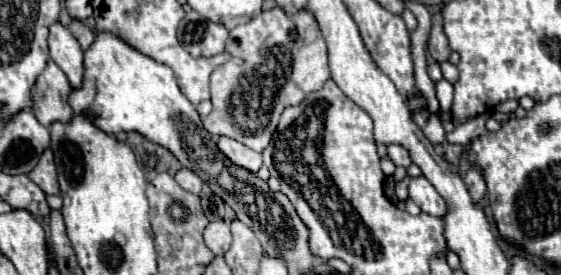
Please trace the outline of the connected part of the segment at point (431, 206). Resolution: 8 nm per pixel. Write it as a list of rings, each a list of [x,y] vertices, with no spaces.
[[[415,177],[409,181],[409,199],[413,199],[421,207],[421,211],[429,215],[445,215],[445,201],[425,177]]]

